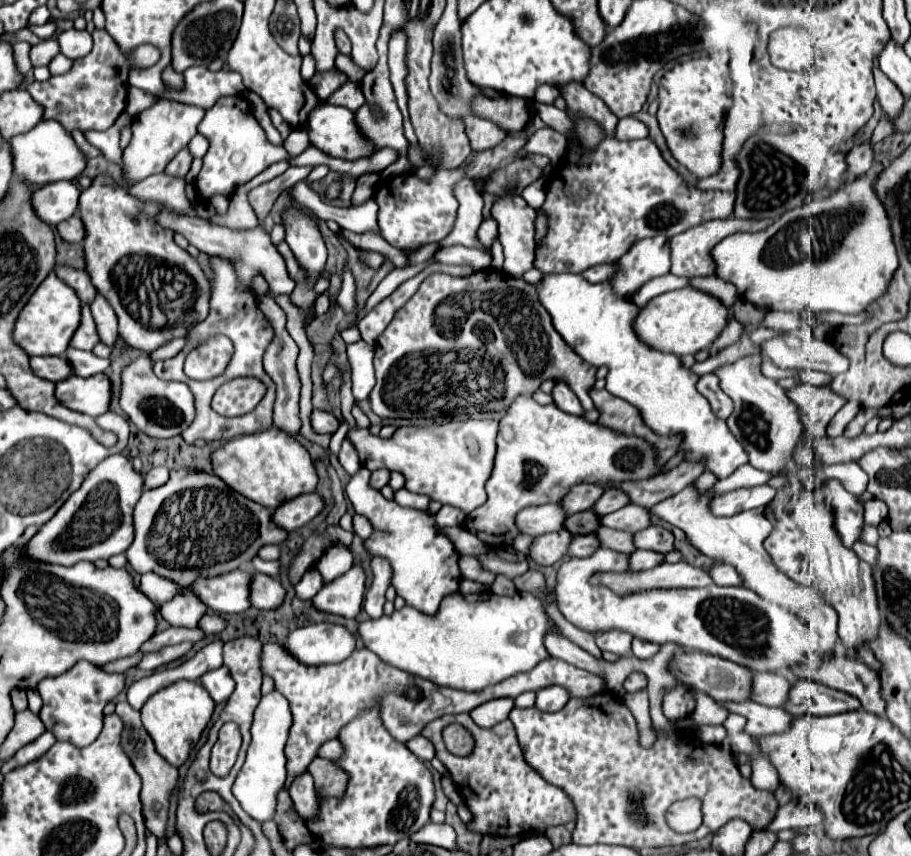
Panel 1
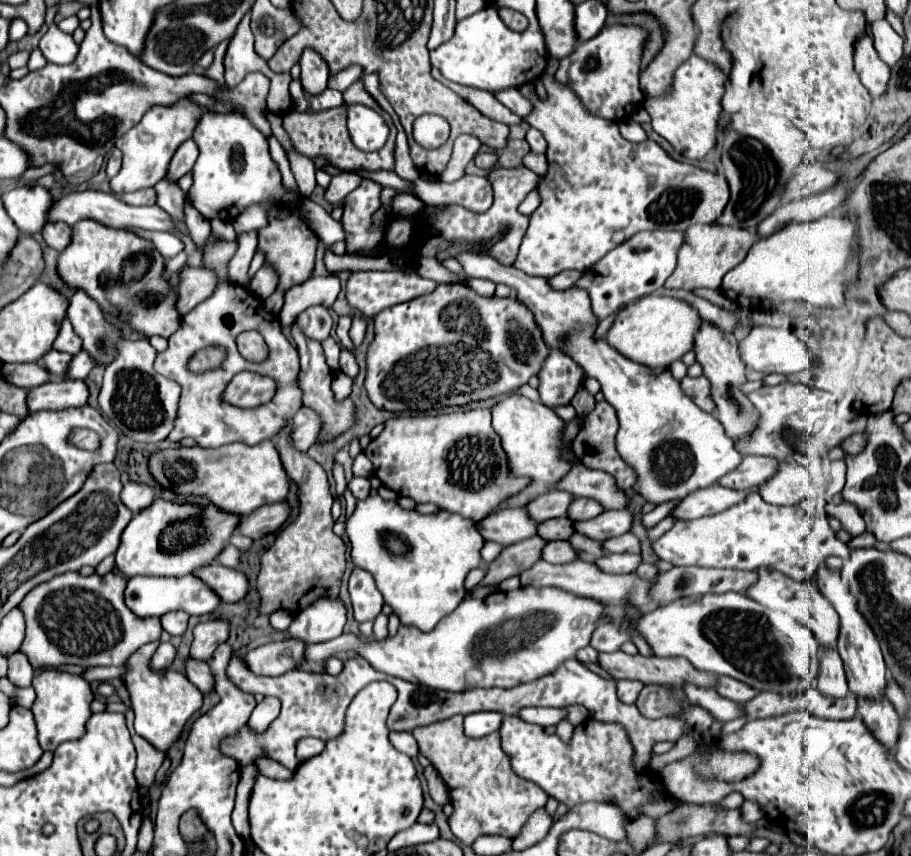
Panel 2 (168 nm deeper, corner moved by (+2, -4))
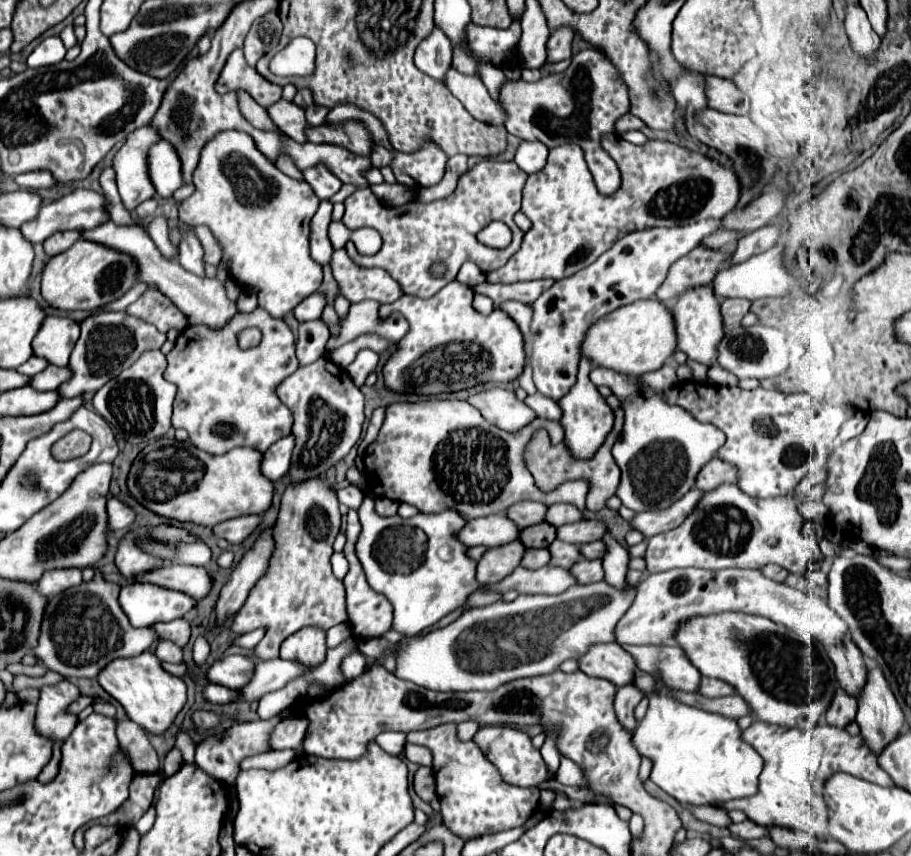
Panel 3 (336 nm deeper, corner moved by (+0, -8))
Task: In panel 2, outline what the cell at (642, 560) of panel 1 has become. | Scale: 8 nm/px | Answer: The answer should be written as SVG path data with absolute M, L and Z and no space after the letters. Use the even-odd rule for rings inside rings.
M604 554L596 560L596 566L608 574L630 574L640 564L638 554Z

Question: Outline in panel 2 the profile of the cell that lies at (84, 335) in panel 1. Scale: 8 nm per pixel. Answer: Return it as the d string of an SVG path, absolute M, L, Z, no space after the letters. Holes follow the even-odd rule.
M64 318L64 320L60 322L60 332L58 332L58 336L56 336L52 348L58 350L58 352L68 352L68 354L74 356L76 352L80 352L80 346L82 346L82 344L80 344L80 338L78 338L76 332L72 330L70 320Z

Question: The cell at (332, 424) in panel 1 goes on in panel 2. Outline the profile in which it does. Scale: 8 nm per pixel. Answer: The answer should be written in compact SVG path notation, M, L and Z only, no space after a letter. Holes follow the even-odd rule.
M300 408L292 422L292 444L298 452L306 452L320 432L320 418L310 408Z

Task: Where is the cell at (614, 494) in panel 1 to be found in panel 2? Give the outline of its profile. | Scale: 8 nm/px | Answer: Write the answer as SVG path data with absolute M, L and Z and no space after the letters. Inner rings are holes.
M574 498L572 504L568 506L568 518L572 522L578 522L578 520L590 520L594 516L598 516L604 508L596 502L596 500L588 500L588 498Z

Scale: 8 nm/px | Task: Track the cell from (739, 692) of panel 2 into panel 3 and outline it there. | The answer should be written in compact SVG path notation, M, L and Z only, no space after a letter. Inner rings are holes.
M702 678L700 694L706 698L720 698L720 696L732 696L736 694L736 690L728 682L714 680L714 678Z

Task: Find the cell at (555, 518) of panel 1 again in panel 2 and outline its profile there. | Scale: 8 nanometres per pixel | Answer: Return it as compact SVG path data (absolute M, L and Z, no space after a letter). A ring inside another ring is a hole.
M504 508L480 520L476 528L484 540L510 546L536 536L536 526L524 508Z

